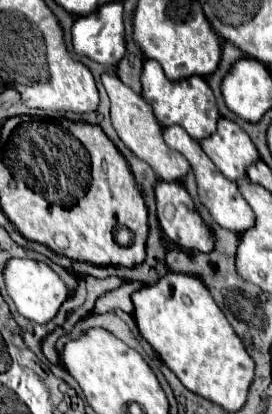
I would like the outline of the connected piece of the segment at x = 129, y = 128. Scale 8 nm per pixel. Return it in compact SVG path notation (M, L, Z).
M104 73L102 75L102 83L104 83L104 89L110 97L110 117L112 117L112 125L118 133L118 137L124 141L124 145L142 161L146 161L154 171L156 175L162 179L162 181L180 181L188 169L190 169L190 163L186 161L186 157L182 157L178 151L170 149L164 139L162 139L162 127L160 123L156 121L154 113L152 113L152 107L144 101L142 95L134 93L128 85L124 85L116 73Z

